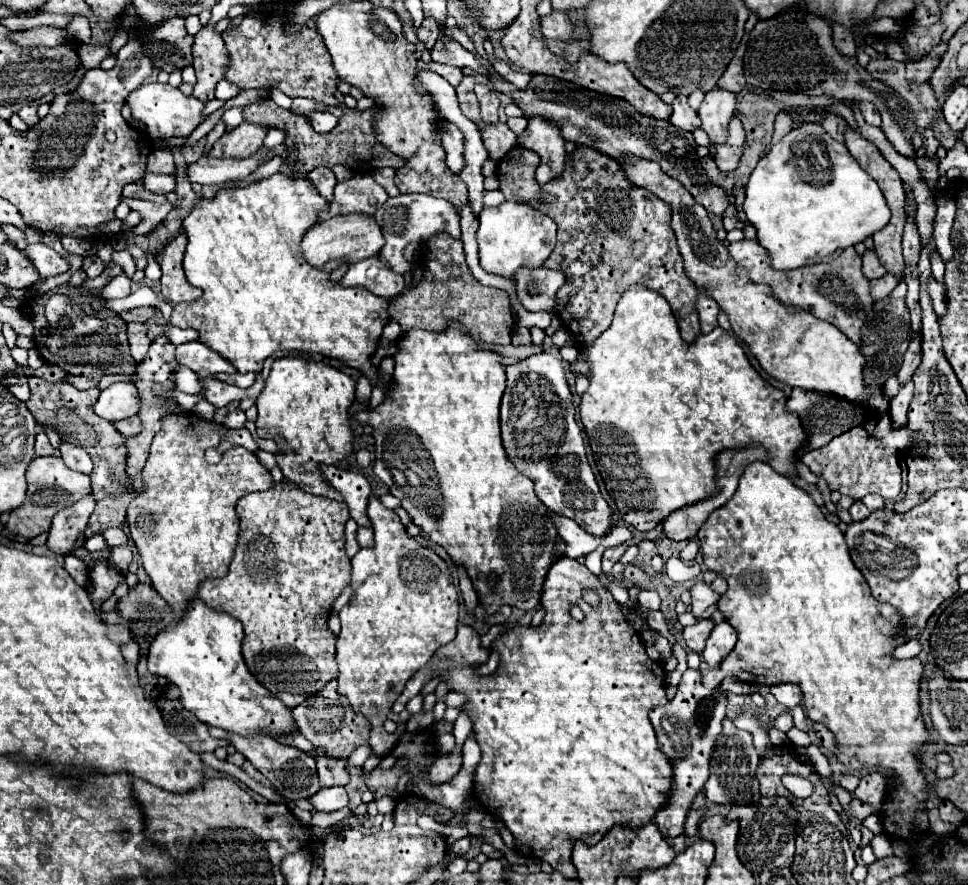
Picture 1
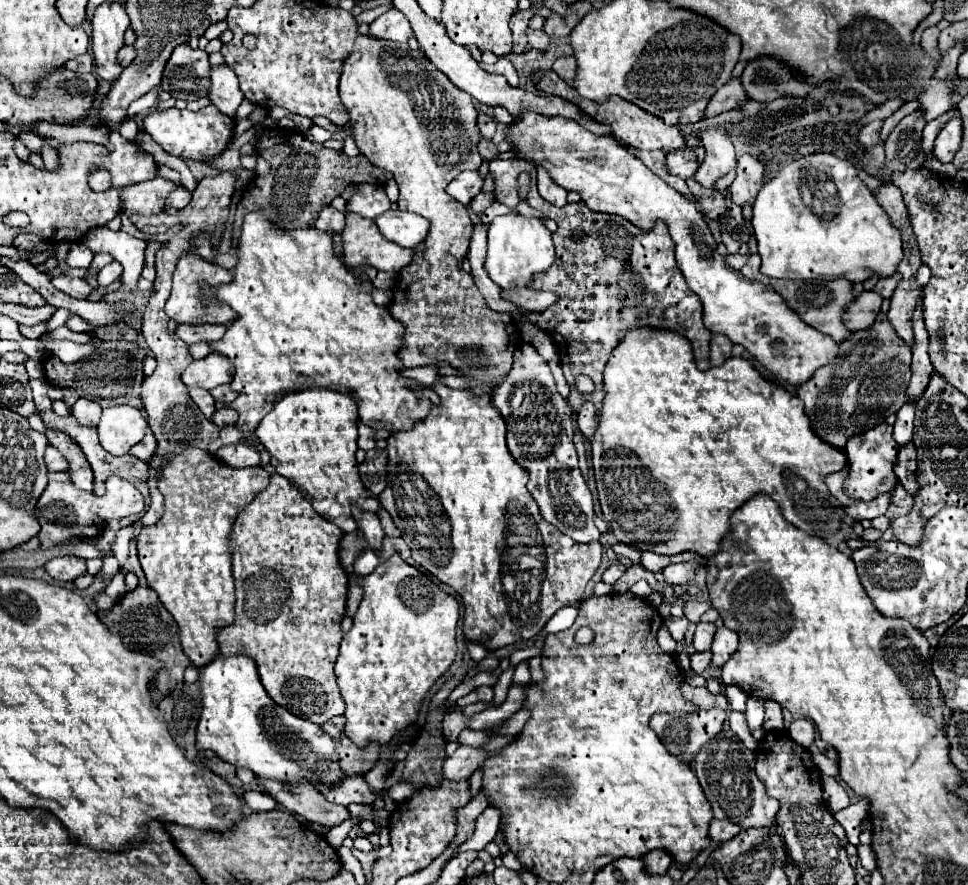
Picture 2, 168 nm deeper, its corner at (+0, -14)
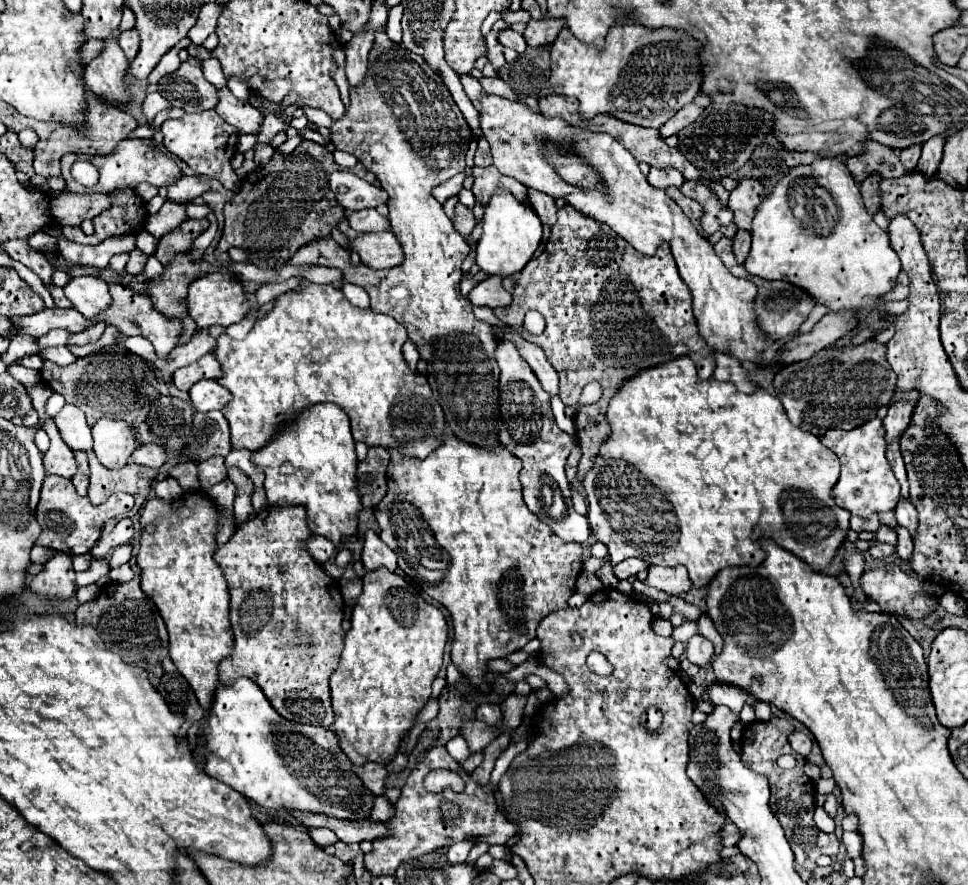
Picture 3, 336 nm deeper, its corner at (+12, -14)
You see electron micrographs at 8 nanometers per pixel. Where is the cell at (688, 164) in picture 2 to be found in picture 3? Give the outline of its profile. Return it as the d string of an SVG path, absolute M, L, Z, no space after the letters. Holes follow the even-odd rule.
M650 168L650 174L646 176L648 182L654 186L654 188L670 188L670 186L676 186L680 188L684 178L678 170L674 168Z

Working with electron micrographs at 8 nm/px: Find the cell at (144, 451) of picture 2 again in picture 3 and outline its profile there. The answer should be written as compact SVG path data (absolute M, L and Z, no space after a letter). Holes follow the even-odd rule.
M148 444L148 446L140 446L138 450L134 450L130 462L134 464L142 464L142 466L148 466L148 468L162 468L166 464L168 456L164 452L162 446L156 446L156 444Z

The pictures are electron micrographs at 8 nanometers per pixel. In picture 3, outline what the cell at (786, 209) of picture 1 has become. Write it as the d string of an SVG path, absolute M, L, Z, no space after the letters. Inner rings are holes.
M820 158L808 166L792 168L774 186L772 194L758 206L752 220L752 250L744 262L744 268L752 276L786 280L798 288L804 288L806 294L810 294L816 304L824 304L828 312L852 312L856 328L860 330L852 344L862 344L892 324L892 318L884 314L882 304L884 296L896 286L900 260L890 248L888 234L876 226L864 208L858 184L846 170L846 164L838 158Z

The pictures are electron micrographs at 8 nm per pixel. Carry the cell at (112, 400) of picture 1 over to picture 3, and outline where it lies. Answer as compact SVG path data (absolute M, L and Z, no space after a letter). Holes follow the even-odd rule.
M102 418L92 428L94 454L102 466L118 470L130 462L132 450L138 448L134 432L122 420Z

